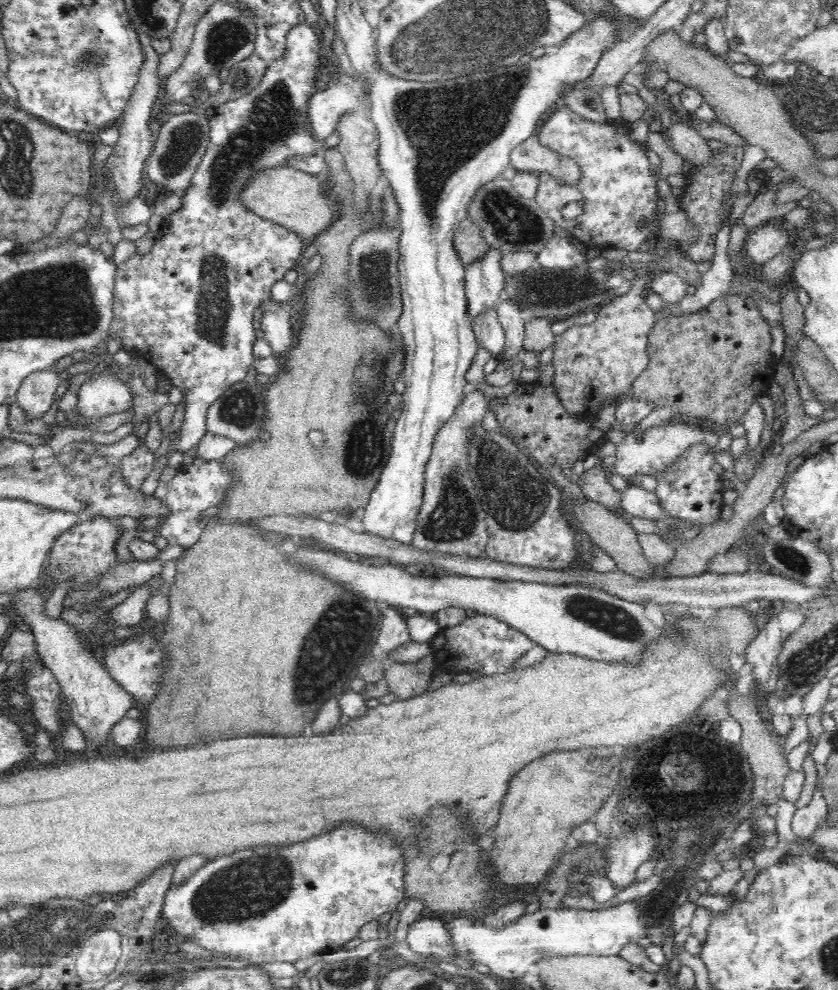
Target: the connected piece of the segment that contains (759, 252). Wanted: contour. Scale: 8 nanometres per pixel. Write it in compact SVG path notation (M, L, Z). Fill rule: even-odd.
M771 221L750 231L745 242L744 252L754 262L764 264L784 251L787 244L788 236L781 229L780 223Z

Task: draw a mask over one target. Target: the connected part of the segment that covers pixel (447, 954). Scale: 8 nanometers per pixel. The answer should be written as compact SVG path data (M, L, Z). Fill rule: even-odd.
M434 917L430 919L415 920L408 925L406 942L410 949L424 957L436 957L452 962L456 966L468 968L472 961L455 957L453 946L449 942L447 919Z

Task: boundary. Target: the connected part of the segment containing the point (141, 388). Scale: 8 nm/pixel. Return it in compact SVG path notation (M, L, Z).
M125 368L125 370L127 370L127 374L130 374L130 385L132 385L132 396L134 396L135 416L132 421L136 426L140 426L144 416L152 416L156 410L160 410L169 403L169 394L168 392L152 394L140 378L132 376L130 369Z

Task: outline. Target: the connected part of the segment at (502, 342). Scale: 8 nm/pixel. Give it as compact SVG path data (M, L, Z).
M495 309L488 311L474 322L473 332L478 347L486 350L491 356L500 358L506 350L506 332L503 330Z

